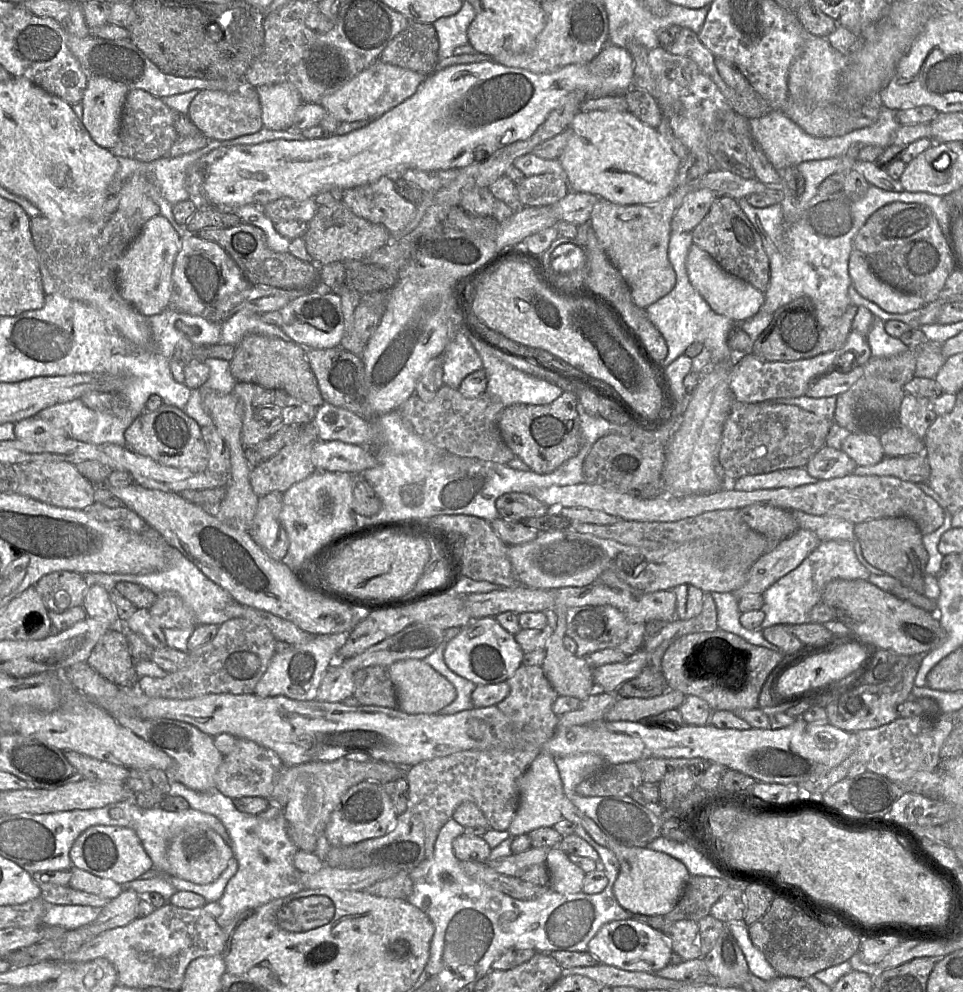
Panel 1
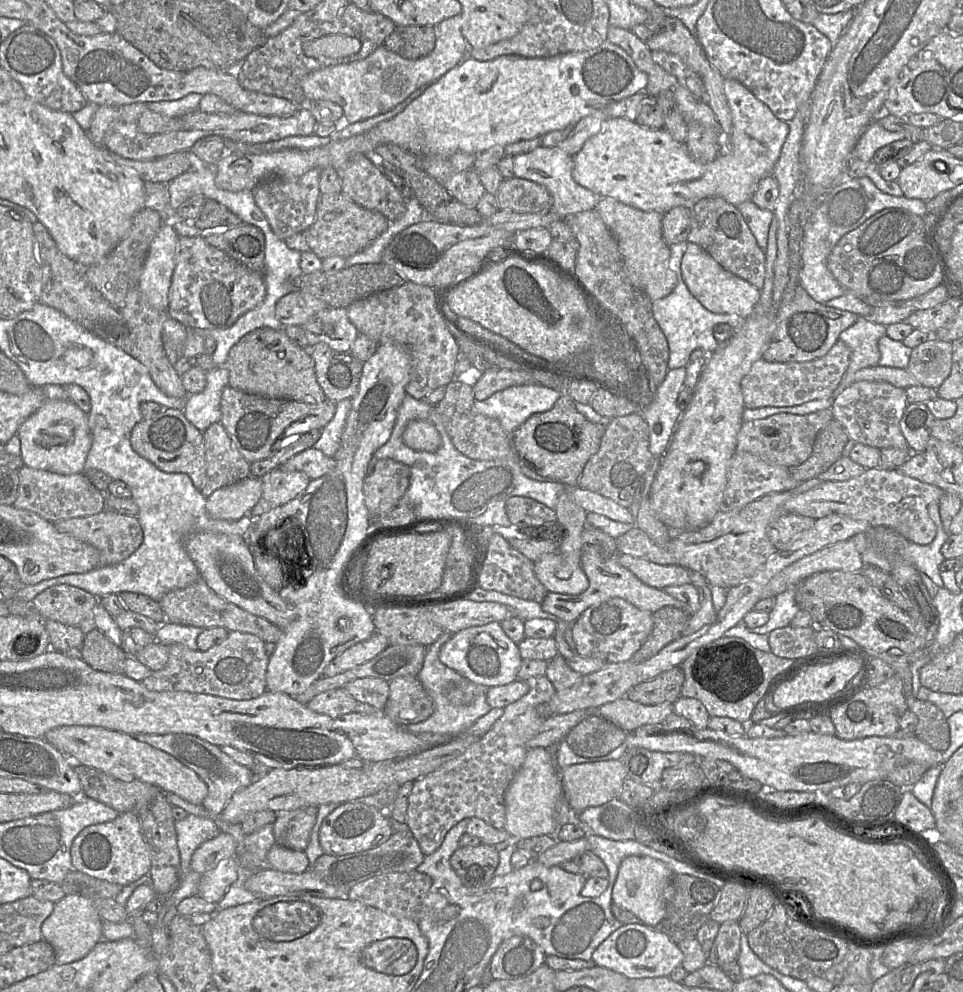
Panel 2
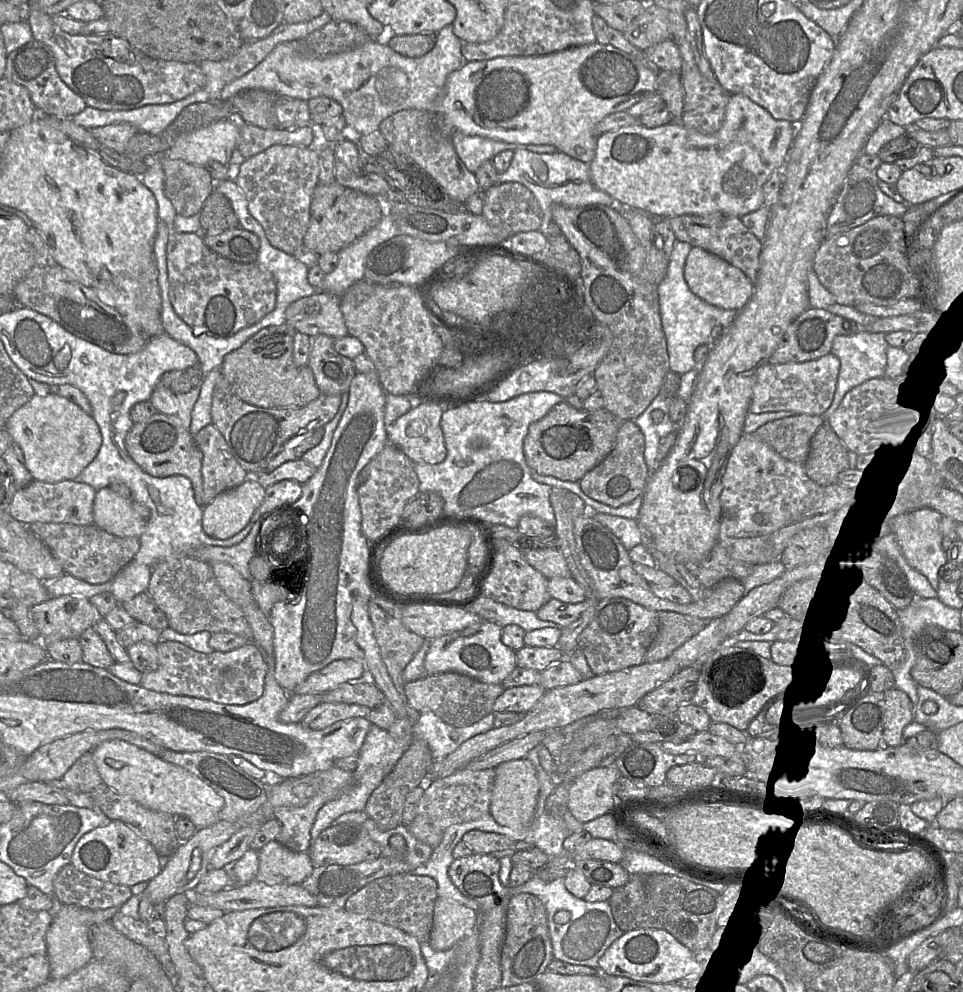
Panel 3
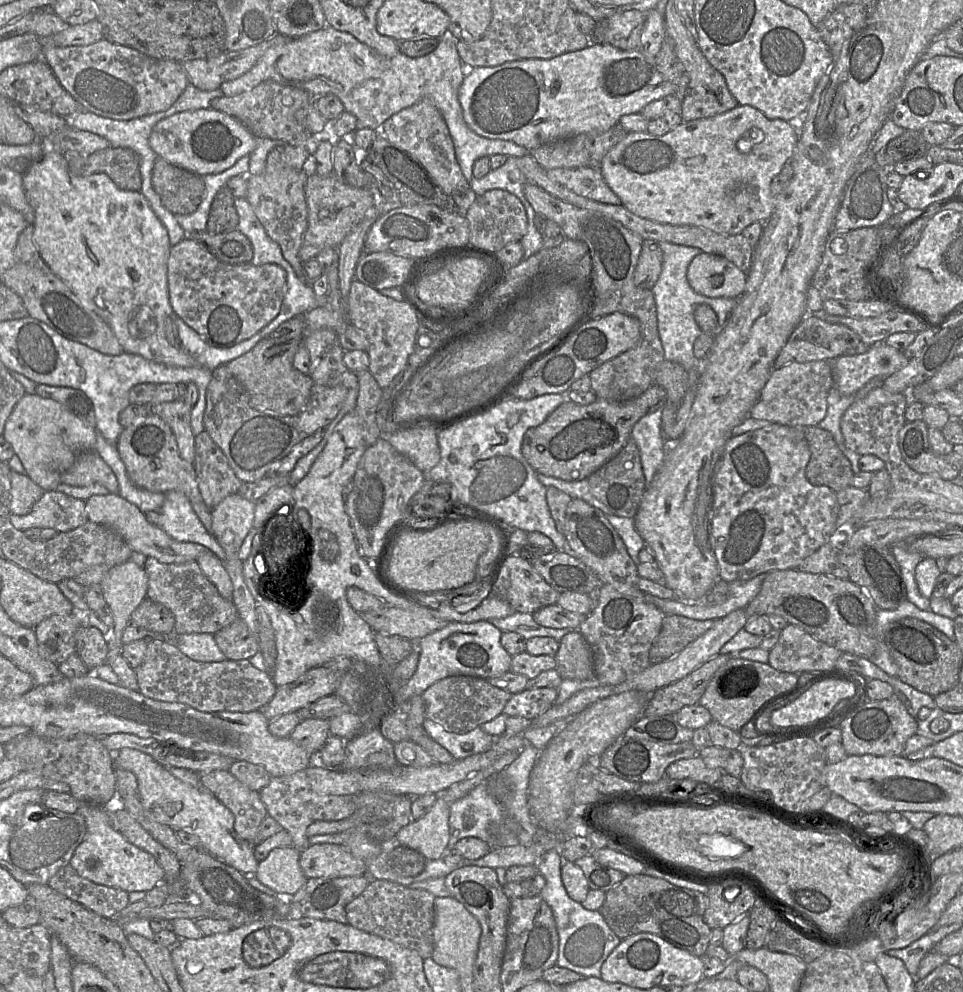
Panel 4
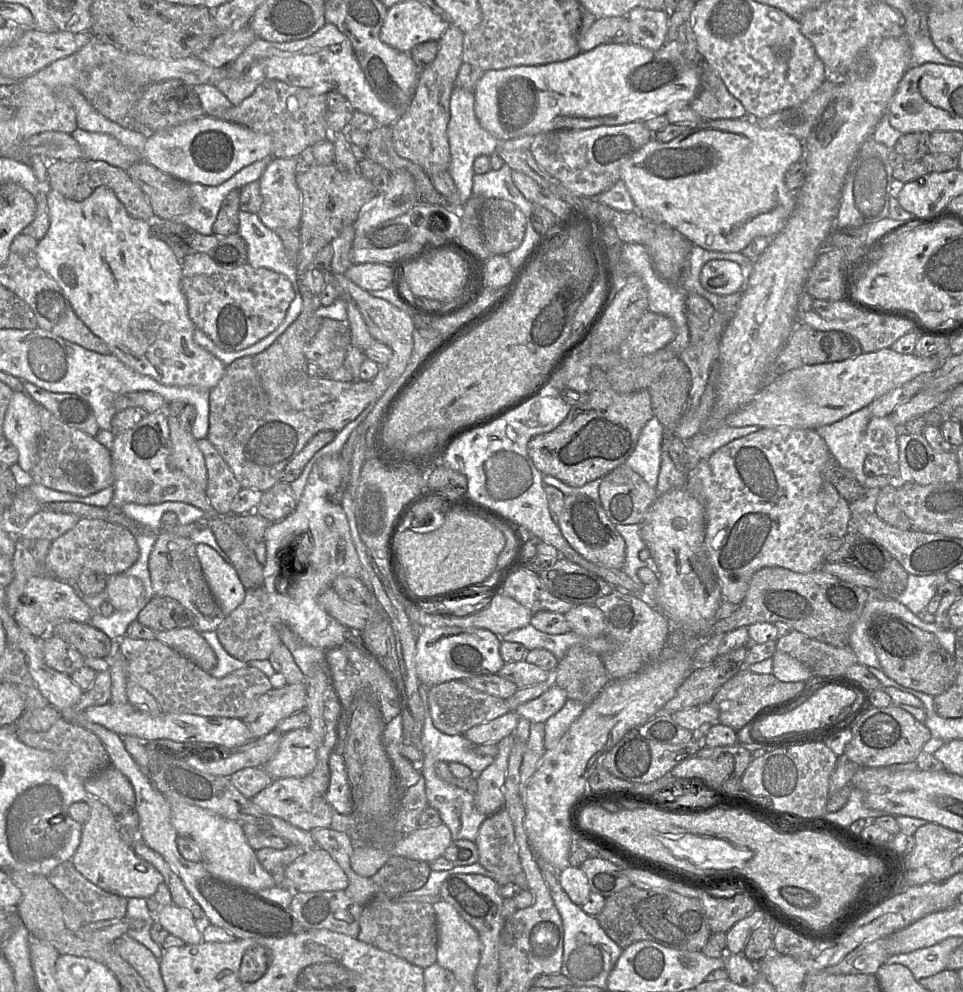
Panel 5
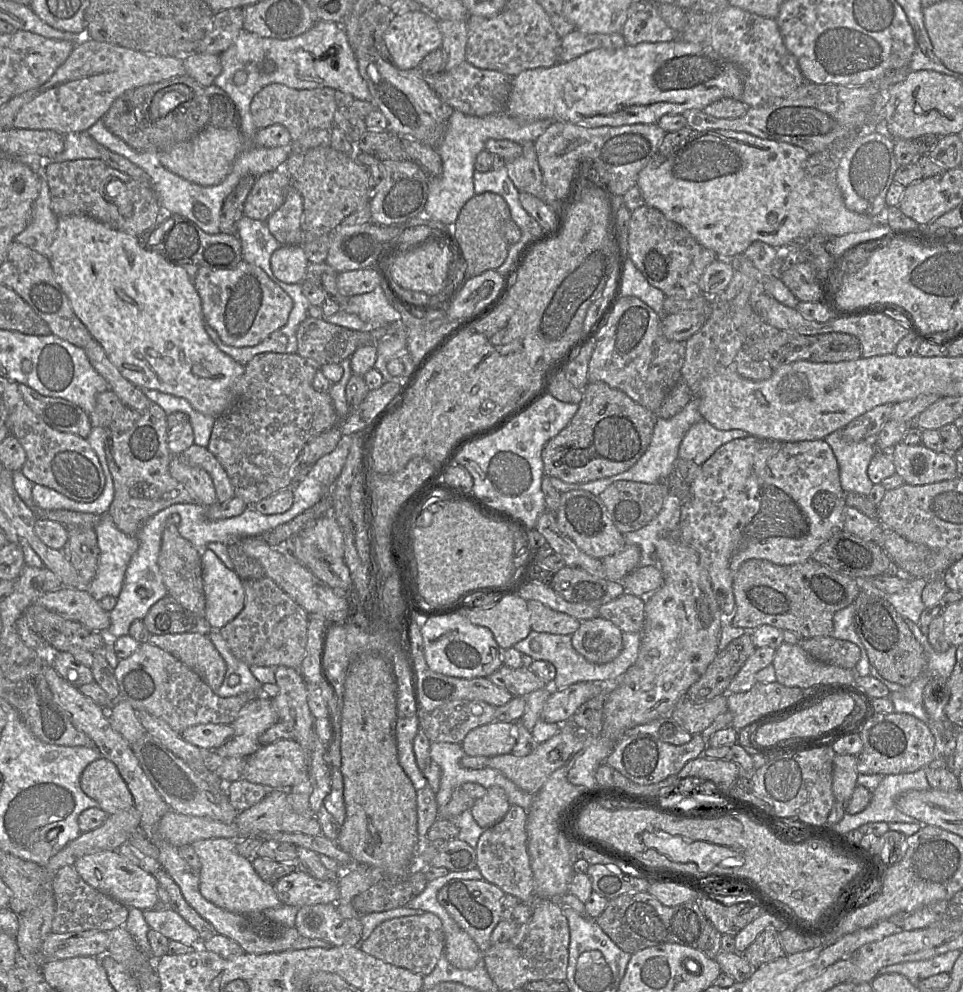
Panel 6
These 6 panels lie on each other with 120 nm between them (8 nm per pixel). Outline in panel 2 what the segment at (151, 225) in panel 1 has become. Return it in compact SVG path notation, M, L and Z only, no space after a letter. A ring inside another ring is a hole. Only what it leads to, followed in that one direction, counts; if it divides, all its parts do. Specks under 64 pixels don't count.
M171 223L162 224L151 242L140 277L140 290L147 301L163 311L169 305L178 238L179 235Z

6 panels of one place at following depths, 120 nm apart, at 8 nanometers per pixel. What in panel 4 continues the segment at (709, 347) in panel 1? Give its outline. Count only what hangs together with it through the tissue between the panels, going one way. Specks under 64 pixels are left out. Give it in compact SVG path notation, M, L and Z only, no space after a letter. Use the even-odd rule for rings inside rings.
M667 241L658 242L663 253L661 274L652 288L656 304L658 331L664 349L665 360L679 363L685 370L698 370L706 359L698 360L693 352L694 342L701 334L701 329L694 318L694 310L699 304L709 305L717 314L718 327L723 328L730 314L737 305L736 298L711 298L696 293L688 283L686 274L691 260L702 252L697 247L674 244Z

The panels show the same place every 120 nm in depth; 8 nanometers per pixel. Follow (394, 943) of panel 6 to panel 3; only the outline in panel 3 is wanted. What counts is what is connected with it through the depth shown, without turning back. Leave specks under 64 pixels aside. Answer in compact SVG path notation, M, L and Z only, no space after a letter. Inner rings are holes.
M409 872L388 875L370 882L350 896L344 908L348 912L361 914L376 922L395 927L413 936L420 943L425 943L430 940L436 899L436 881L429 876Z

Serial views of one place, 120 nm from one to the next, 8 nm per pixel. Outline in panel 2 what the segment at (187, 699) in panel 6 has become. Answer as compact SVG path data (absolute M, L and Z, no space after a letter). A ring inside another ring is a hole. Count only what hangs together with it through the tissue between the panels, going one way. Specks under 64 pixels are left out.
M230 631L222 643L206 651L191 650L179 643L168 647L166 666L141 682L148 690L202 693L233 700L250 700L267 692L269 655L265 642L253 634Z

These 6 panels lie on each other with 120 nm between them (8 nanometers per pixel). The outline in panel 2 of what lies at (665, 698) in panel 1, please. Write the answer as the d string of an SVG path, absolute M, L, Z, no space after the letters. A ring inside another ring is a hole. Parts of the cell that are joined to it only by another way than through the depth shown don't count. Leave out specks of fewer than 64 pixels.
M623 697L602 705L597 713L626 733L632 733L645 726L655 726L663 721L673 712L673 705L674 703L671 702L646 705Z

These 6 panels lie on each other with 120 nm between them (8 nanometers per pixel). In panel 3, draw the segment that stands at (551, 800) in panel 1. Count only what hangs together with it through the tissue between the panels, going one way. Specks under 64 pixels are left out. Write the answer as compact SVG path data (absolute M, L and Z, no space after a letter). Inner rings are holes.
M526 758L510 760L495 768L490 800L490 814L502 826L512 829L528 827L534 818L539 795L539 781L533 764Z

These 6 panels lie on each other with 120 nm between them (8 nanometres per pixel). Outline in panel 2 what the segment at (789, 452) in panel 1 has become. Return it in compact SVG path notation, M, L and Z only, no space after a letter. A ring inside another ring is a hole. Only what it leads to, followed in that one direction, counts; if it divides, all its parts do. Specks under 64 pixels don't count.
M831 409L807 415L778 413L767 418L743 421L737 436L736 452L749 452L765 462L793 467L805 462L811 455L818 432L831 420Z

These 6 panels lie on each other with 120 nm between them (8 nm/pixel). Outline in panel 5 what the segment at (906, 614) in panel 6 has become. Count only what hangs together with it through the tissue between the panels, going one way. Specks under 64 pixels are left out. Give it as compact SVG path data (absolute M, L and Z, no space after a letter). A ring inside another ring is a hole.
M908 575L907 585L897 601L905 605L911 612L918 614L926 608L931 598L937 593L935 583L937 575Z

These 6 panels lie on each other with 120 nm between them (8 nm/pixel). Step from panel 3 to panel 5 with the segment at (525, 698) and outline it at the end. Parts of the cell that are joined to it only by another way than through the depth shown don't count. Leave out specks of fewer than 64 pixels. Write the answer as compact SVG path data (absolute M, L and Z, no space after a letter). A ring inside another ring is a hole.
M554 684L538 698L519 705L515 713L531 723L544 723L563 707L567 699L566 691Z

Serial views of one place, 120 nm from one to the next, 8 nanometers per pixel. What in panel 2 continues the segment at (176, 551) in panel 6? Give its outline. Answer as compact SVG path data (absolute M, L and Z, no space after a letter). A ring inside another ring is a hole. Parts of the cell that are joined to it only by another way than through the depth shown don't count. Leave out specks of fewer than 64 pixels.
M201 577L190 586L168 592L159 600L159 603L166 616L166 620L175 624L203 629L223 627L229 632L239 631L253 634L265 643L276 643L282 633L280 627L265 618L254 615L235 604L227 602L224 598L217 595Z

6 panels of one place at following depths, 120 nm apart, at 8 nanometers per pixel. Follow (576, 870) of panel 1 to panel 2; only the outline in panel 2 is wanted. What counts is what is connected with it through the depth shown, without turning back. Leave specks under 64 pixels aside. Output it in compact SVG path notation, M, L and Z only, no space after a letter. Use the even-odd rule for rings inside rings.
M561 865L549 868L547 887L553 904L560 905L571 897L580 895L586 877L565 871Z

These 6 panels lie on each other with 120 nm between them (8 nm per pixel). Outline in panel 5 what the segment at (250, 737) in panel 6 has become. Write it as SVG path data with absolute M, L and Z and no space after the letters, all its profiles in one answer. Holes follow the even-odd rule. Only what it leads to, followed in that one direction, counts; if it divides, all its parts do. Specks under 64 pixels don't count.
M286 684L261 695L242 719L255 739L274 730L276 725L305 708L307 684Z

